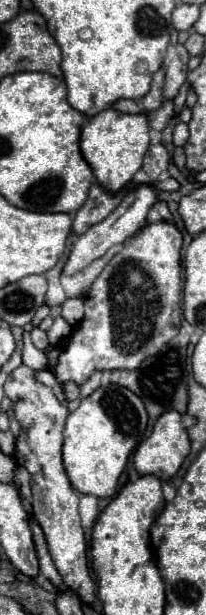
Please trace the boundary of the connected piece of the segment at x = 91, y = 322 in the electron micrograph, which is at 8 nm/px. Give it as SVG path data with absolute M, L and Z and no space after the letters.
M155 222L155 224L147 224L145 228L141 228L137 232L135 240L131 240L119 254L115 254L111 258L111 262L107 264L107 268L103 268L103 272L99 274L99 278L89 288L89 294L83 298L85 300L85 316L83 316L81 324L75 326L75 330L71 332L71 336L65 338L65 342L61 344L61 352L59 352L59 358L57 358L55 368L52 370L50 367L46 368L53 372L53 376L59 386L63 386L65 382L75 382L77 386L81 386L97 370L135 370L135 368L139 368L139 364L145 358L155 356L179 332L179 324L181 324L181 244L183 244L183 238L181 238L181 232L177 230L175 224L171 224L171 222Z

